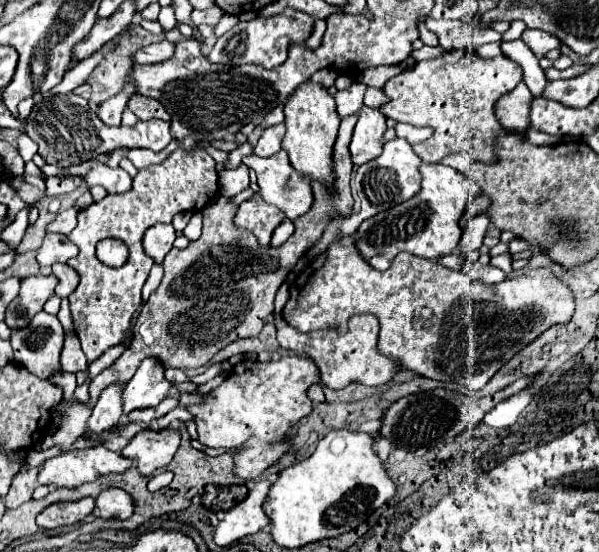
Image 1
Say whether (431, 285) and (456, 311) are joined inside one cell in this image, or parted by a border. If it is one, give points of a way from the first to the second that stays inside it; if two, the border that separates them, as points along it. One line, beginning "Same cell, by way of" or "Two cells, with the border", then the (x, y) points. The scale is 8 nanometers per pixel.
Same cell, by way of (434, 288)

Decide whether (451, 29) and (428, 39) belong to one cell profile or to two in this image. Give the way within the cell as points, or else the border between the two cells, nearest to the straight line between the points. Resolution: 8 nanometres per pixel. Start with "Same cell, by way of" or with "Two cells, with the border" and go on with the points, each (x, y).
Two cells, with the border (427, 18), (426, 23), (428, 25), (428, 29), (437, 33), (440, 45)

